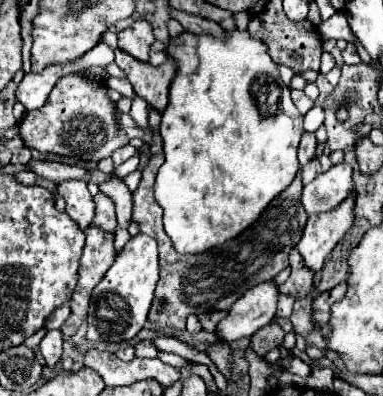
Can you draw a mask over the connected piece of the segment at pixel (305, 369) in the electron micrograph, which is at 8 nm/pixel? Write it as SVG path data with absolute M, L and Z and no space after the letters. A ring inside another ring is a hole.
M284 357L278 363L282 363L286 367L286 371L292 371L296 375L302 375L302 377L312 375L312 367L308 363L304 363L300 357Z

